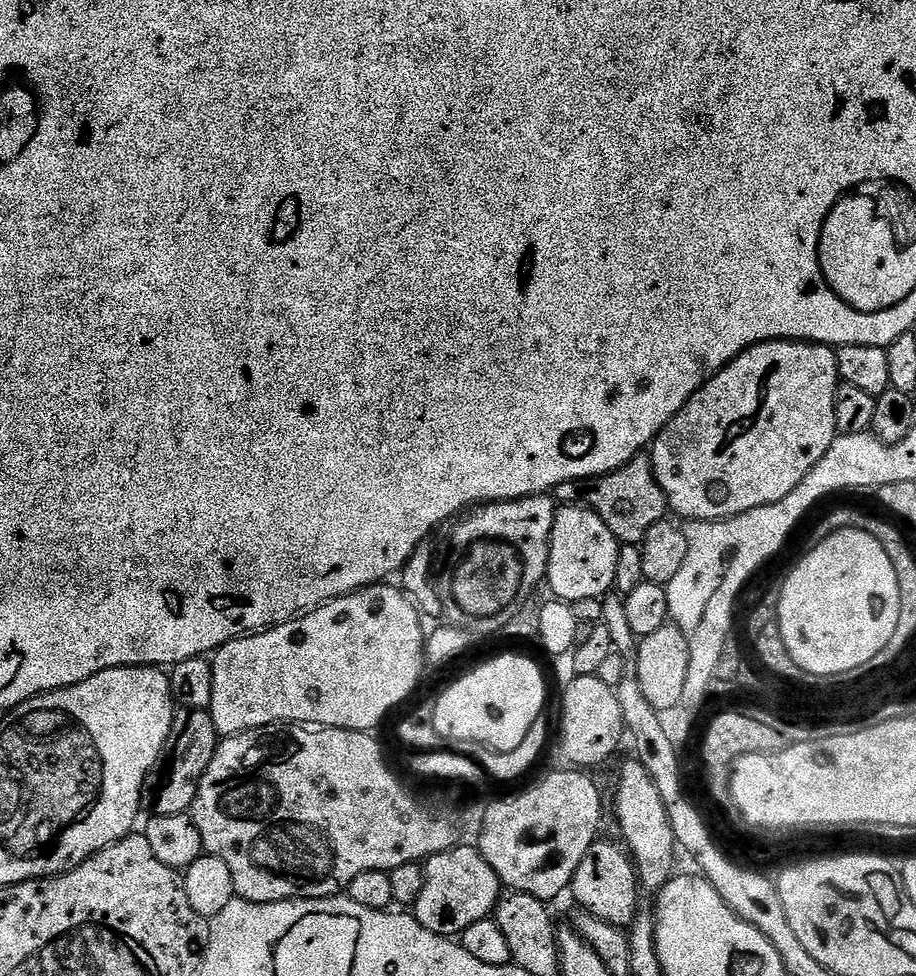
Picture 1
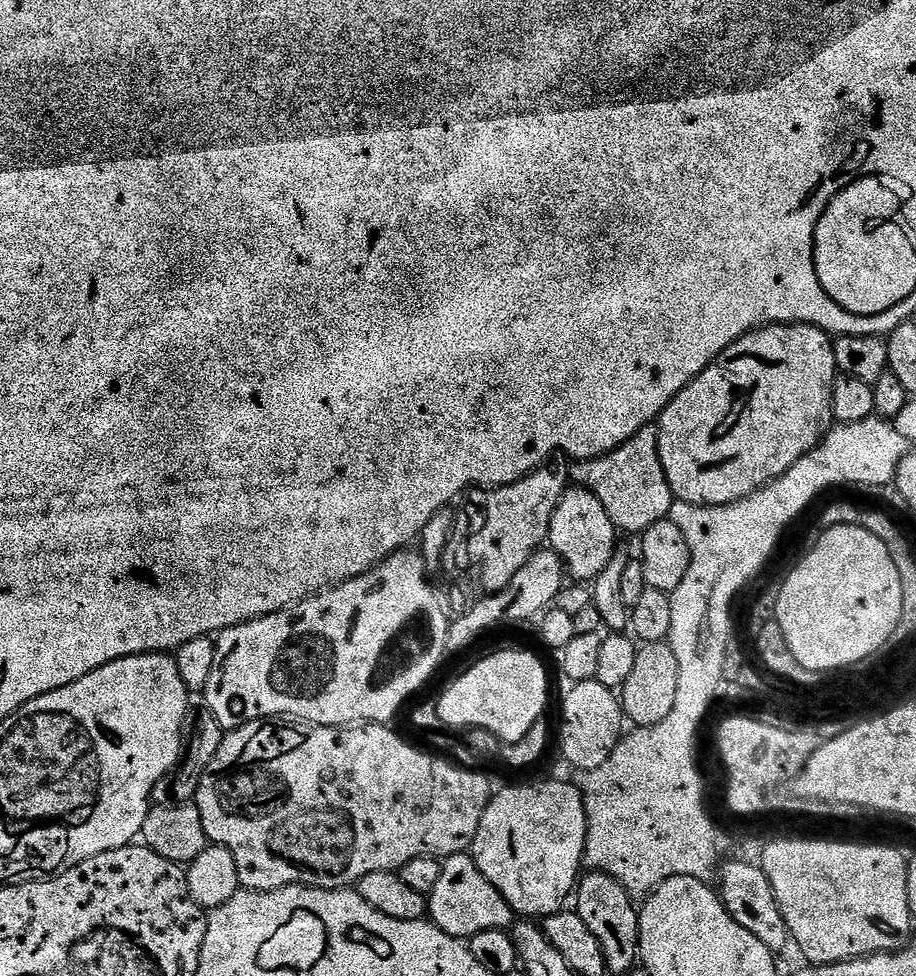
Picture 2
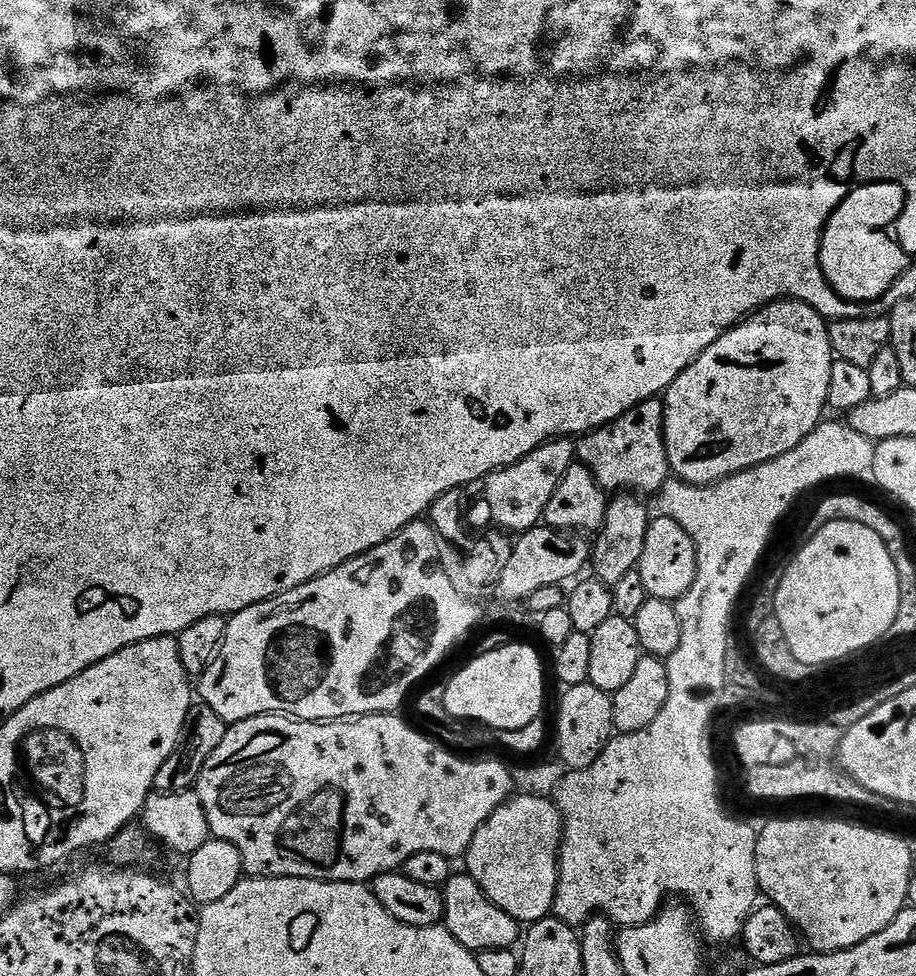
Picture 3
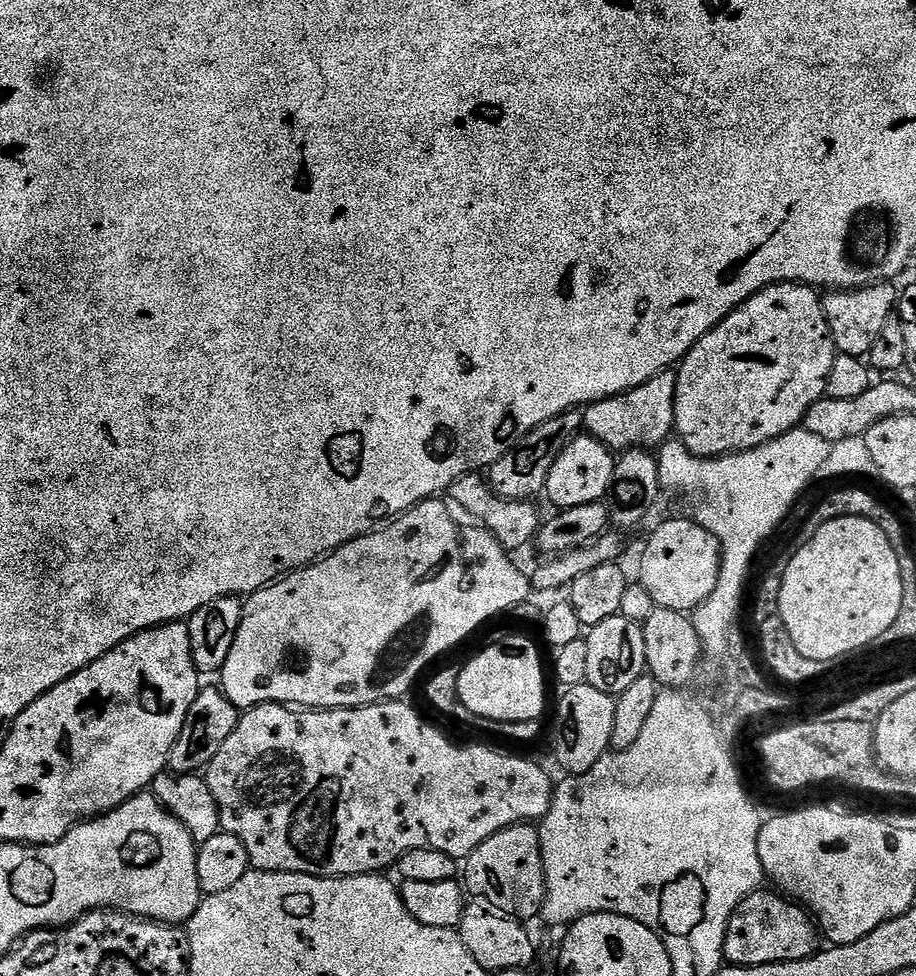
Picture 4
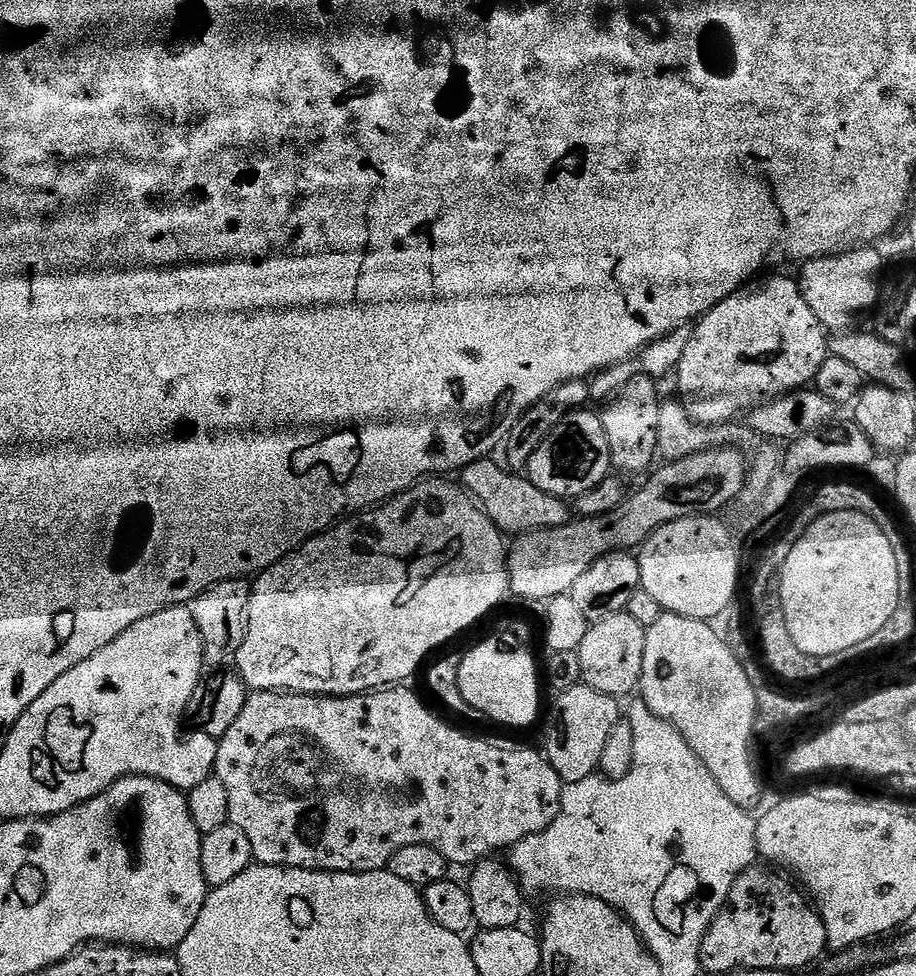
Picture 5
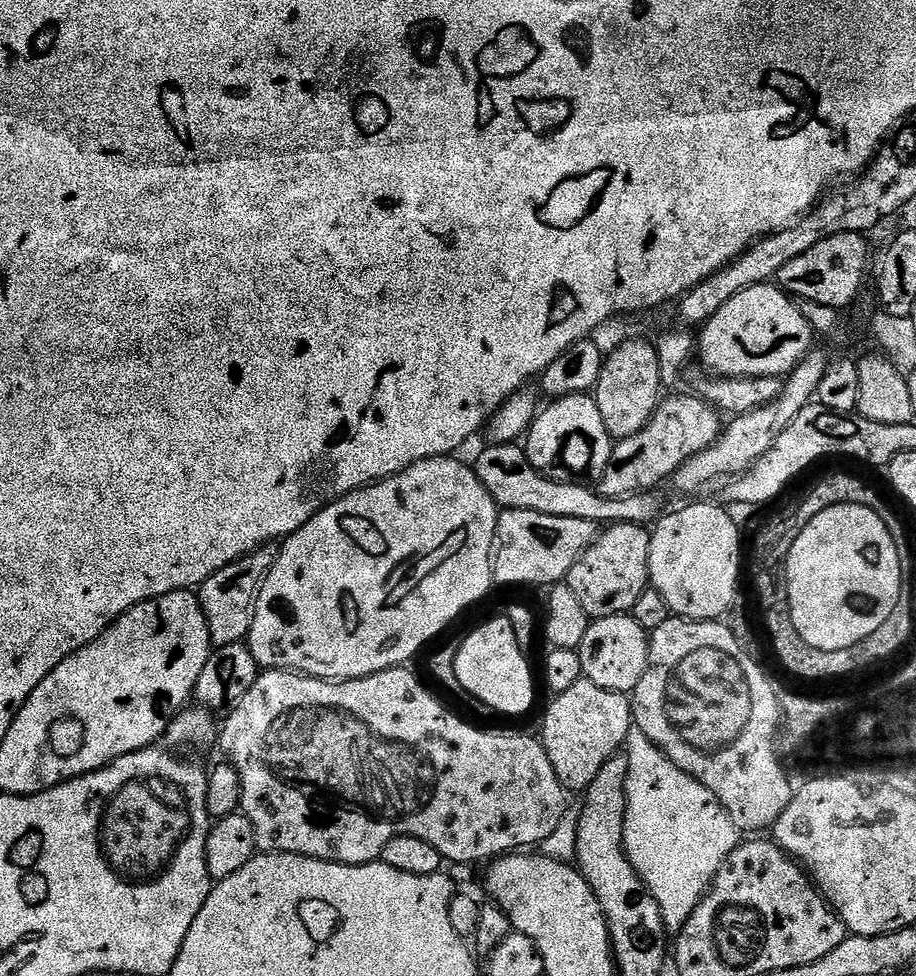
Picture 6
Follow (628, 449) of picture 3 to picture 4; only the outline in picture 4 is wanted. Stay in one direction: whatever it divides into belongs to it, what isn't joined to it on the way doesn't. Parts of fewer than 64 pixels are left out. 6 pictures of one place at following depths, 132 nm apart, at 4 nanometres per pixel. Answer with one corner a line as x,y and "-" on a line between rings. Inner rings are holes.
660,372
642,386
632,388
622,396
611,396
583,409
583,431
602,442
613,453
627,452
630,448
659,449
673,435
676,427
676,372

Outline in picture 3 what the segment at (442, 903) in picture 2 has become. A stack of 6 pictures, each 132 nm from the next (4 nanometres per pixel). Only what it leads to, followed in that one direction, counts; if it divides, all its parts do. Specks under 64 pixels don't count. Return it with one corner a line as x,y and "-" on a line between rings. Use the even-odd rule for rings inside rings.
467,874
453,875
452,879
444,885
444,918
443,927
457,940
463,948
473,954
479,954
488,950
506,948
515,949
522,940
522,926
506,910
494,906
490,898

